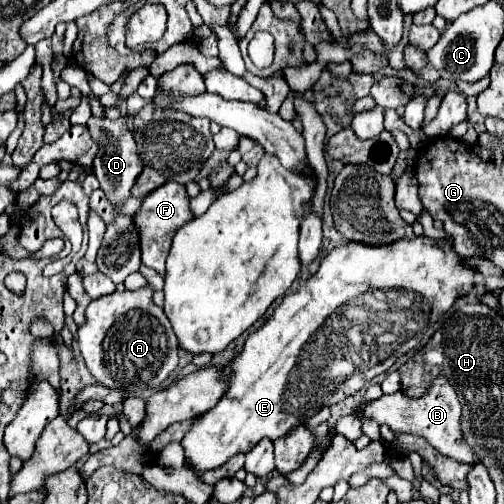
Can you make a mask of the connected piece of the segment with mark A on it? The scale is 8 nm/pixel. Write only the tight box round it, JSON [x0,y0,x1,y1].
[76,286,178,394]

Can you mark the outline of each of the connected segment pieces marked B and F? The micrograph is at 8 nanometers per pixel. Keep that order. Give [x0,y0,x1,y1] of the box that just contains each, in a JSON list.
[[352,374,478,464],[134,182,194,276]]

